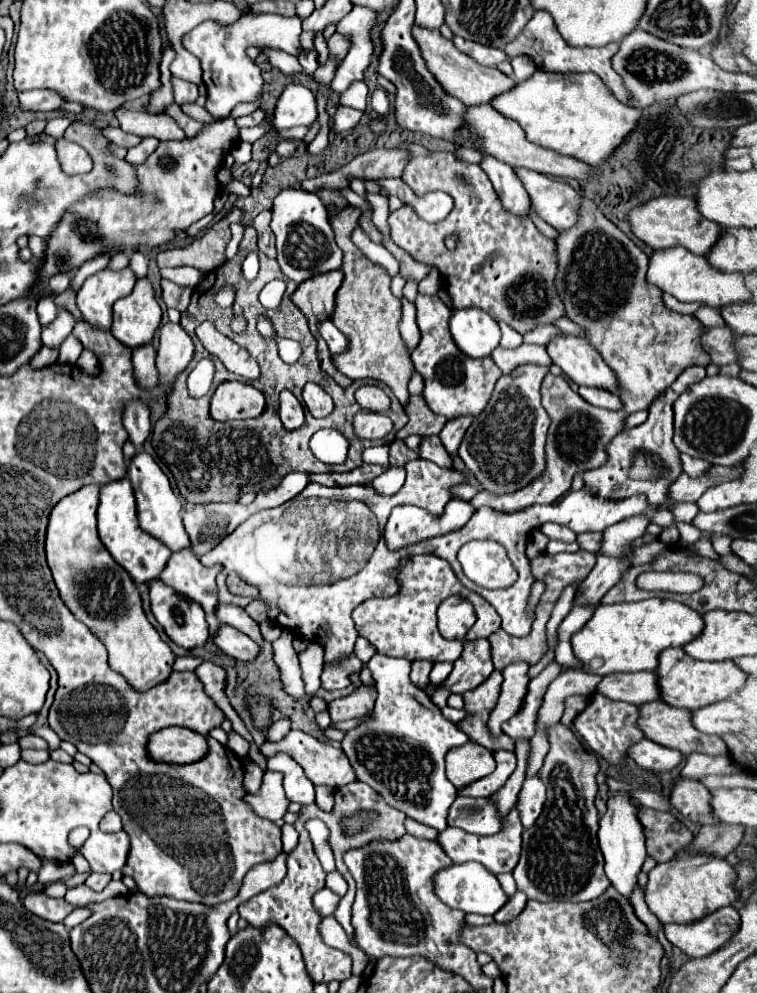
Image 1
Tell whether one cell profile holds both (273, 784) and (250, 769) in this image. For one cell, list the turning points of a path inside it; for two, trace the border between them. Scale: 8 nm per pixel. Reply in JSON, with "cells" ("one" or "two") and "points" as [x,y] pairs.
{"cells":"two","points":[[246,793],[258,794],[260,792],[266,771]]}

